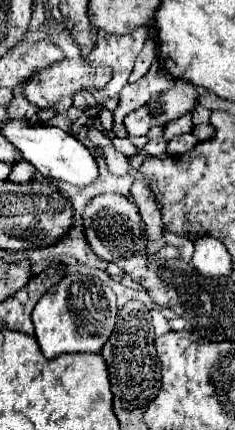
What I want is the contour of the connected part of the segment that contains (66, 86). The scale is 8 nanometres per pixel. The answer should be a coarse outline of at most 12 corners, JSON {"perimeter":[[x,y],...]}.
{"perimeter":[[64,58],[24,86],[38,108],[64,114],[72,96],[104,88],[110,68]]}

